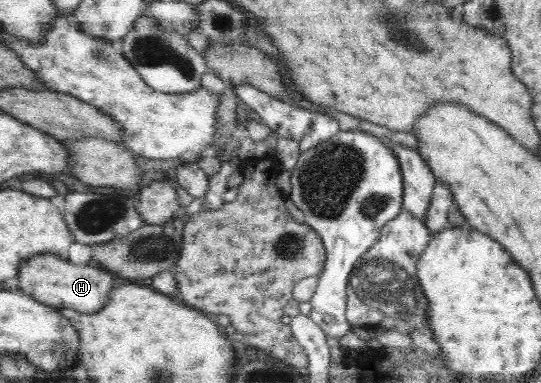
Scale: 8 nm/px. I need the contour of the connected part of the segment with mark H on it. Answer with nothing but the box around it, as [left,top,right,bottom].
[17,254,116,313]

